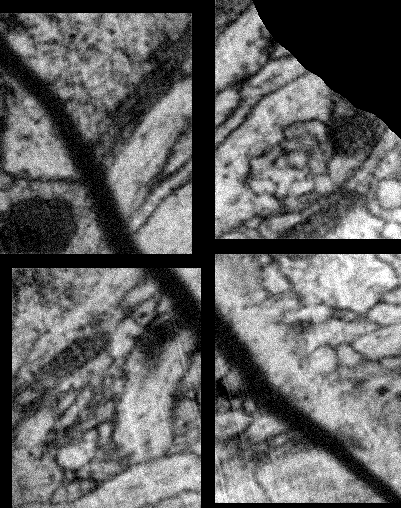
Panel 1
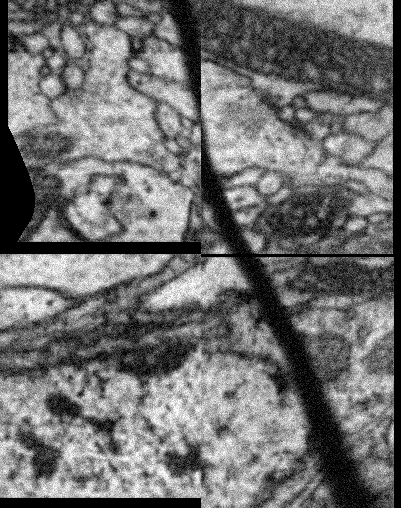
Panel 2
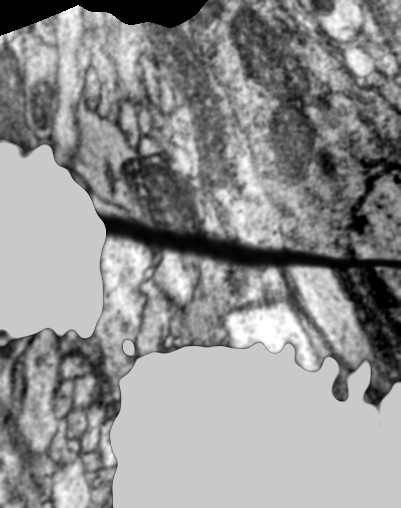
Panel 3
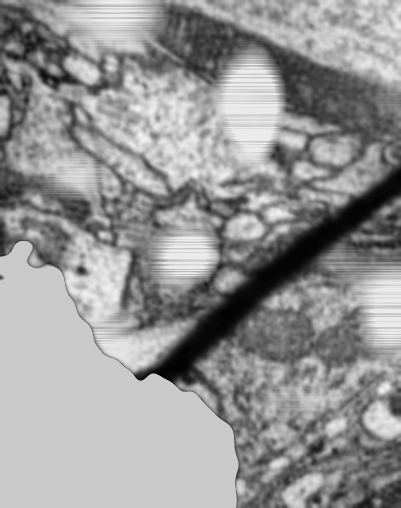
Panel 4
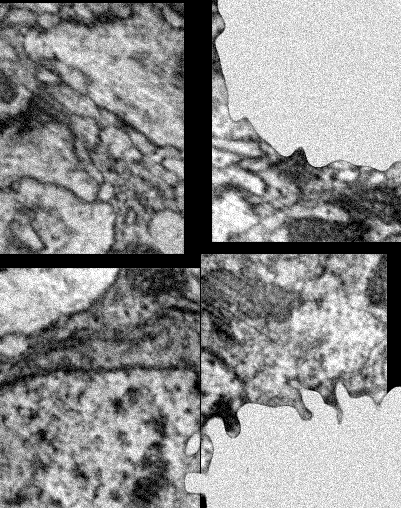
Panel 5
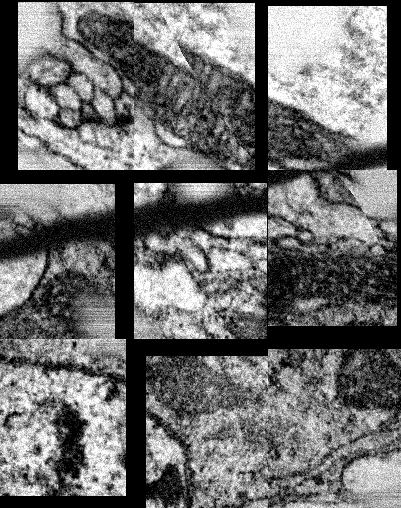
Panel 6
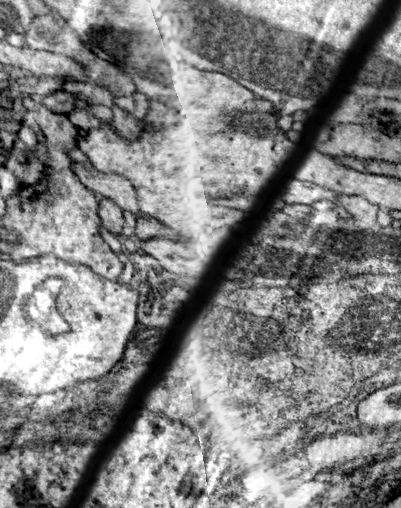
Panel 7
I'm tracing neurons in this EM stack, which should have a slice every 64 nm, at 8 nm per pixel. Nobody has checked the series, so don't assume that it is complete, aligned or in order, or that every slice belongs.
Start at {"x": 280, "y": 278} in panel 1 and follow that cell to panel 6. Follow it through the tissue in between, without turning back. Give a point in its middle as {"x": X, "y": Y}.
{"x": 45, "y": 216}

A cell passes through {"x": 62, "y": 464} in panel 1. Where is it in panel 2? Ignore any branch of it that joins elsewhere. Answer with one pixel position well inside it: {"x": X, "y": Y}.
{"x": 363, "y": 205}

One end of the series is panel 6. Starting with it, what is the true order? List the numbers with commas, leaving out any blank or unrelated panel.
6, 5, 7, 2, 4, 3, 1

